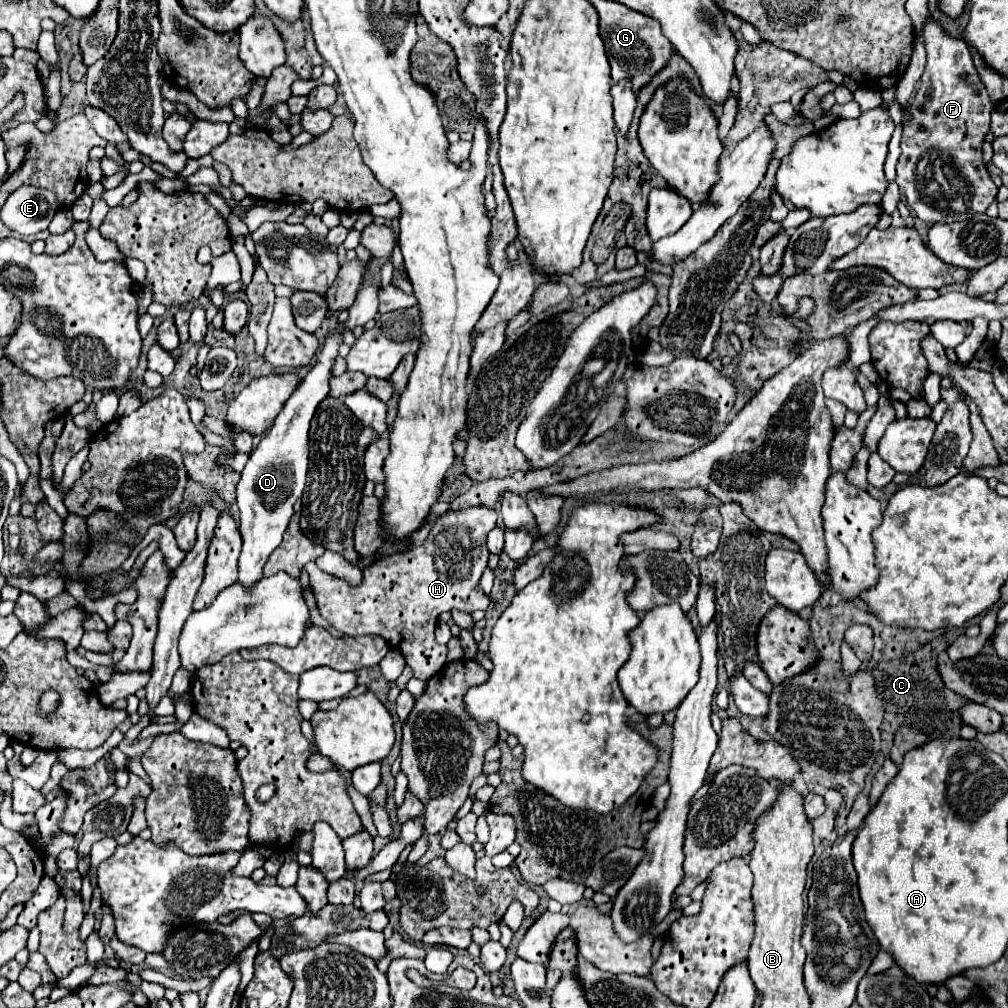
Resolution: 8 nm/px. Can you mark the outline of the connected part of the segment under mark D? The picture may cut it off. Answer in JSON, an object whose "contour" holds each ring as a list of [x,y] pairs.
{"contour":[[[363,278],[365,286],[359,288],[353,306],[349,308],[349,318],[343,322],[341,330],[333,328],[321,346],[315,366],[307,372],[301,380],[299,388],[291,394],[285,402],[283,410],[275,418],[269,432],[263,434],[259,446],[251,452],[245,470],[241,472],[241,480],[237,484],[237,506],[241,510],[241,538],[243,550],[239,558],[239,584],[249,588],[251,584],[261,580],[263,564],[267,562],[269,554],[281,544],[283,532],[289,526],[293,516],[293,504],[301,498],[305,482],[307,482],[307,466],[309,466],[309,422],[323,398],[329,394],[329,380],[335,358],[339,356],[339,346],[343,342],[343,334],[347,330],[355,330],[357,326],[367,324],[377,314],[377,292],[379,286],[371,282],[371,278]]]}

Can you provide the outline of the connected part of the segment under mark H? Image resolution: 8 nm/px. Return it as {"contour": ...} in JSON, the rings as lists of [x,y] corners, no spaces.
{"contour":[[[485,506],[449,510],[435,520],[429,538],[419,548],[375,560],[363,570],[363,580],[357,586],[325,574],[315,562],[309,562],[307,572],[315,596],[323,594],[323,600],[317,600],[319,614],[347,636],[379,634],[387,638],[391,646],[403,652],[407,664],[413,668],[413,676],[427,682],[445,666],[447,656],[447,648],[439,646],[433,636],[439,614],[453,608],[467,612],[487,610],[491,602],[479,588],[479,578],[489,558],[485,538],[495,522],[495,510]]]}

